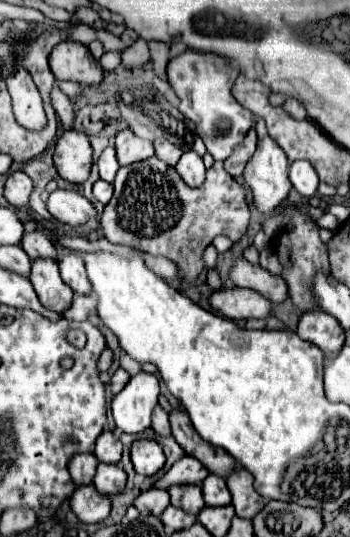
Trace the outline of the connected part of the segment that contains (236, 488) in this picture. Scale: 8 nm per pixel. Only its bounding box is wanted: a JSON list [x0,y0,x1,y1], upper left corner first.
[226,465,264,519]

